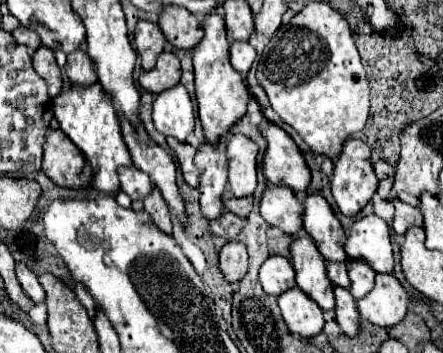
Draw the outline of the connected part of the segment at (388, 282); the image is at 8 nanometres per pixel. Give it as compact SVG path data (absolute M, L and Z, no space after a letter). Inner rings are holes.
M377 275L373 291L357 301L361 319L379 327L397 325L405 317L407 305L409 295L393 275Z

